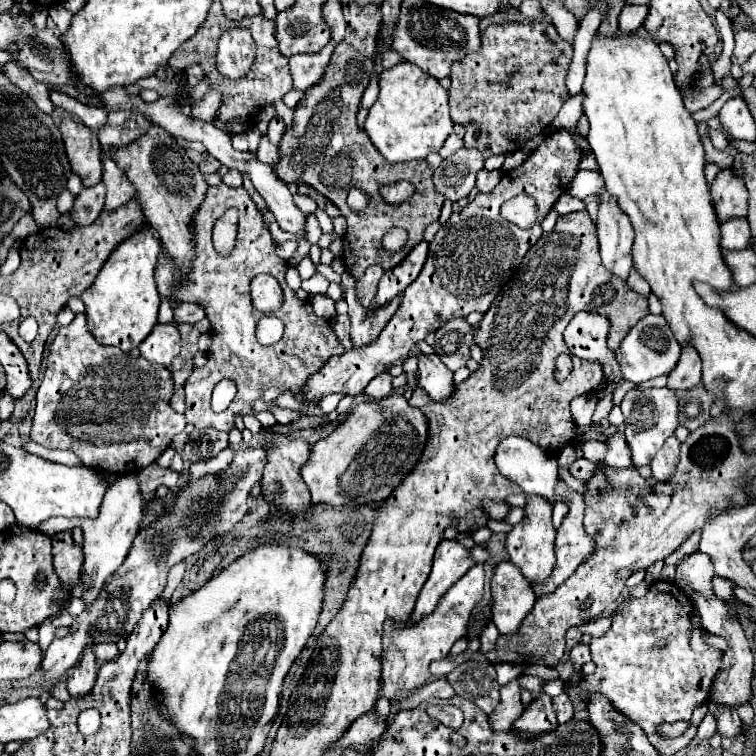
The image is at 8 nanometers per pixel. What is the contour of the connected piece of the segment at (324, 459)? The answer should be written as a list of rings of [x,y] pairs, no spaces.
[[[403,394],[355,404],[349,416],[311,448],[309,460],[301,466],[301,476],[311,492],[311,504],[361,506],[383,502],[417,464],[425,438],[425,416],[409,406]]]

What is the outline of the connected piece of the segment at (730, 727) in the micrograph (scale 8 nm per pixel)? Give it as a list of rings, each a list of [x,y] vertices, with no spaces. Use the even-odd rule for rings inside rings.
[[[709,702],[709,714],[715,716],[717,732],[725,738],[735,738],[741,730],[741,718],[735,708],[723,708],[717,702]]]

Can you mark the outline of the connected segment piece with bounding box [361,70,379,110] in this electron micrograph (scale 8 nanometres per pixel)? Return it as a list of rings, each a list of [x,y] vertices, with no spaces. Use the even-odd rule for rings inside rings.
[[[375,70],[371,72],[371,80],[369,80],[369,88],[363,93],[363,100],[361,100],[361,106],[363,108],[369,110],[371,106],[373,106],[373,102],[376,102],[379,93],[377,74],[375,74]]]

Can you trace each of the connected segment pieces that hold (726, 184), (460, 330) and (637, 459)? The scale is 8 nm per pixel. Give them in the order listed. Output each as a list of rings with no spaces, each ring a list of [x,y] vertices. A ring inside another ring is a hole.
[[[721,170],[711,184],[711,202],[719,220],[727,220],[731,216],[745,216],[747,188],[743,178],[735,176],[731,170]]]
[[[463,318],[445,322],[435,332],[435,354],[441,362],[451,370],[459,370],[469,360],[469,346],[473,344],[473,326],[469,326]]]
[[[633,386],[623,396],[619,408],[621,408],[623,416],[625,416],[625,436],[627,436],[627,442],[631,446],[633,466],[645,466],[645,464],[651,462],[651,458],[655,456],[655,452],[665,444],[665,440],[679,426],[679,420],[677,420],[679,406],[677,406],[675,390],[669,390],[669,388],[639,390],[637,386]]]

